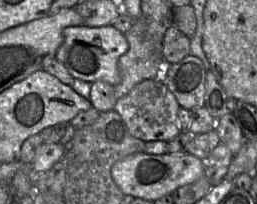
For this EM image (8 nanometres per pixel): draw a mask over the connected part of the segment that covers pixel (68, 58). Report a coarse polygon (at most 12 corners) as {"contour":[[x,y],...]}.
{"contour":[[112,25],[71,26],[54,57],[75,79],[120,82]]}

